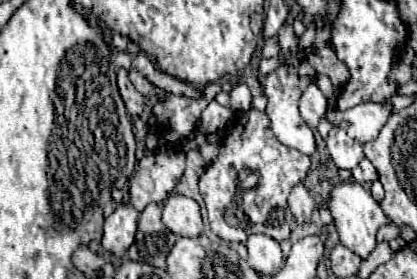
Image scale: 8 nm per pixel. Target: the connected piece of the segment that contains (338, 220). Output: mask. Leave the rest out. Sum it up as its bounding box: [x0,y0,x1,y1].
[328,183,390,259]

